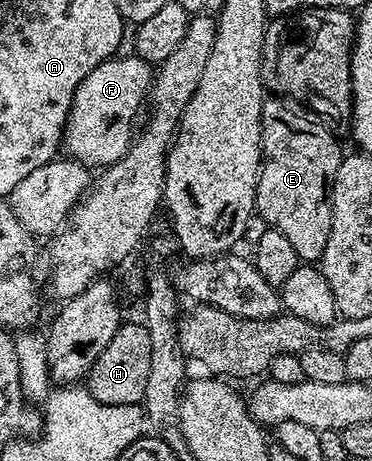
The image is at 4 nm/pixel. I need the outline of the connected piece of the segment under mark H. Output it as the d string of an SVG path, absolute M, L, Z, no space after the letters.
M122 321L121 327L111 336L111 342L87 375L87 389L100 404L135 405L145 401L147 372L151 372L151 336L140 321Z

